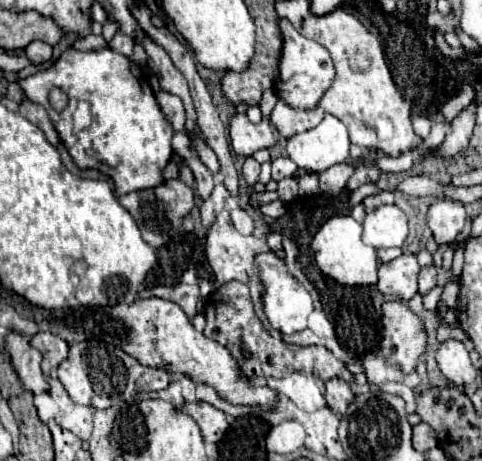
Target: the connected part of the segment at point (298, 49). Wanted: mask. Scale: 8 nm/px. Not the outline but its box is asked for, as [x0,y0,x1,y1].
[274,20,334,108]

